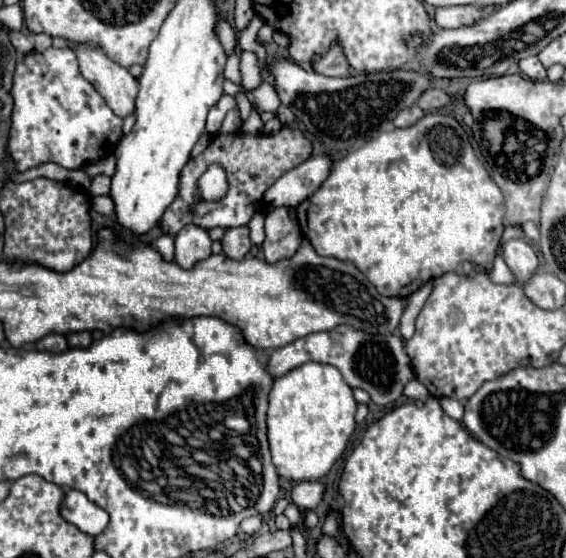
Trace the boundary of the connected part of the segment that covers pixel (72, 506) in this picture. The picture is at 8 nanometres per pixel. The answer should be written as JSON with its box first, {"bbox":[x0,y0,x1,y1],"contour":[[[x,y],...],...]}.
{"bbox":[59,490,109,536],"contour":[[[69,490],[65,494],[59,514],[63,516],[63,520],[67,520],[69,524],[75,524],[81,532],[85,532],[89,536],[101,534],[109,522],[107,512],[103,508],[99,508],[97,504],[93,504],[79,490]]]}

